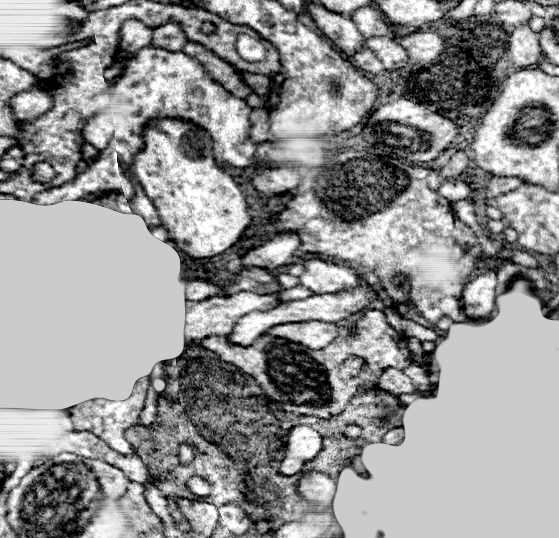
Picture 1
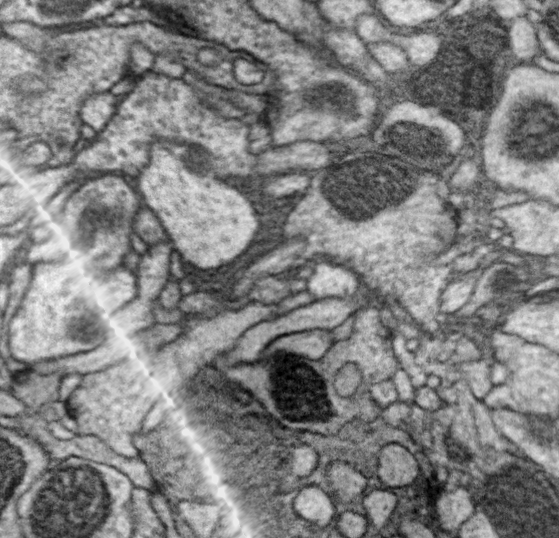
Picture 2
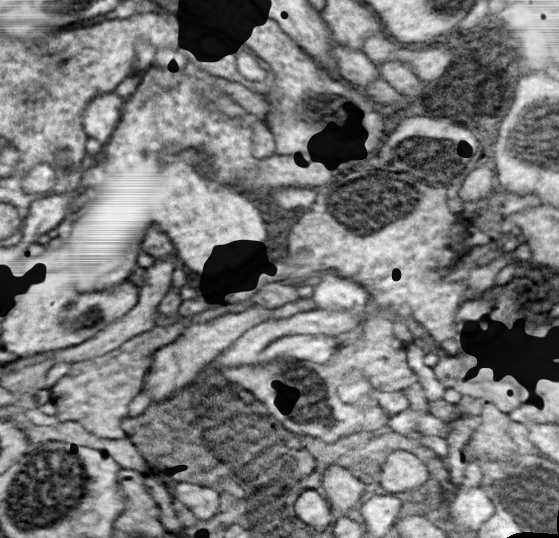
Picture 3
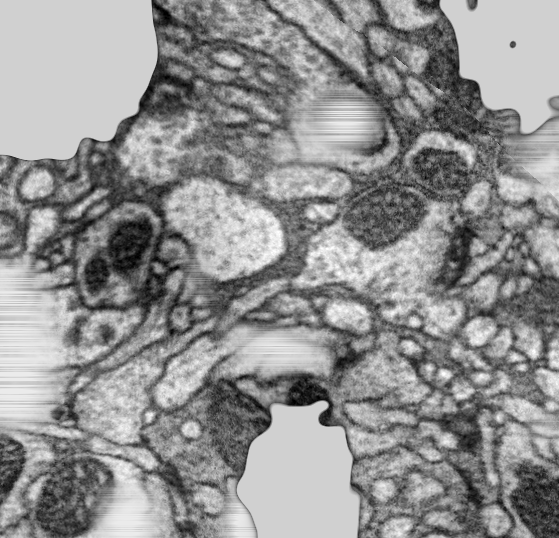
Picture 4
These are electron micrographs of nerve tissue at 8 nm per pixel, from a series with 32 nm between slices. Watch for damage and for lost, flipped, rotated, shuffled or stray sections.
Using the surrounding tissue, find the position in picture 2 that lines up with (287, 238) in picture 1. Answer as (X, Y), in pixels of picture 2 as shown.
(295, 239)

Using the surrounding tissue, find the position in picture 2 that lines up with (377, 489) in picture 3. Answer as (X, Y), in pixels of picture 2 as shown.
(377, 483)

